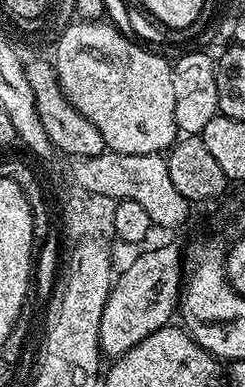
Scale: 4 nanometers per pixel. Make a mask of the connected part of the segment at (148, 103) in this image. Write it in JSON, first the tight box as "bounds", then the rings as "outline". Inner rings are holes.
{"bounds":[52,19,180,155],"outline":[[[85,19],[75,20],[69,24],[66,29],[61,30],[57,34],[58,50],[52,56],[52,64],[56,75],[58,76],[58,86],[64,91],[66,99],[72,103],[72,107],[76,107],[76,111],[80,111],[80,115],[84,115],[84,119],[88,119],[88,123],[92,123],[96,127],[96,131],[100,131],[100,135],[104,135],[104,143],[107,150],[112,153],[123,153],[124,155],[148,155],[149,153],[165,154],[170,146],[178,140],[180,130],[176,121],[176,99],[173,98],[172,75],[173,68],[158,53],[149,53],[146,49],[141,49],[138,45],[130,42],[131,38],[127,34],[121,33],[115,29],[113,25],[105,20],[88,21]]]}

